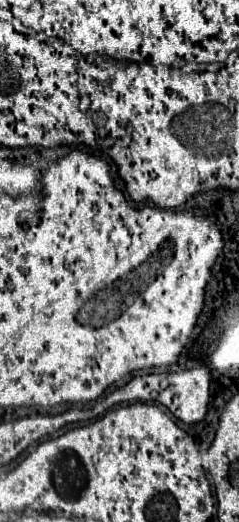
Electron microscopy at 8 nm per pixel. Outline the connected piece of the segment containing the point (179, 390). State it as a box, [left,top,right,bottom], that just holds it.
[158,365,210,423]

